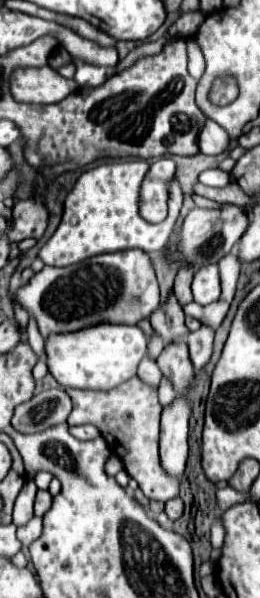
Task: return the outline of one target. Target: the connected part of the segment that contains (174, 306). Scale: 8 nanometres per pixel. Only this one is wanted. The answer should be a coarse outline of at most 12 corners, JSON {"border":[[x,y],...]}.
{"border":[[173,294],[151,316],[165,346],[189,334],[185,314]]}

